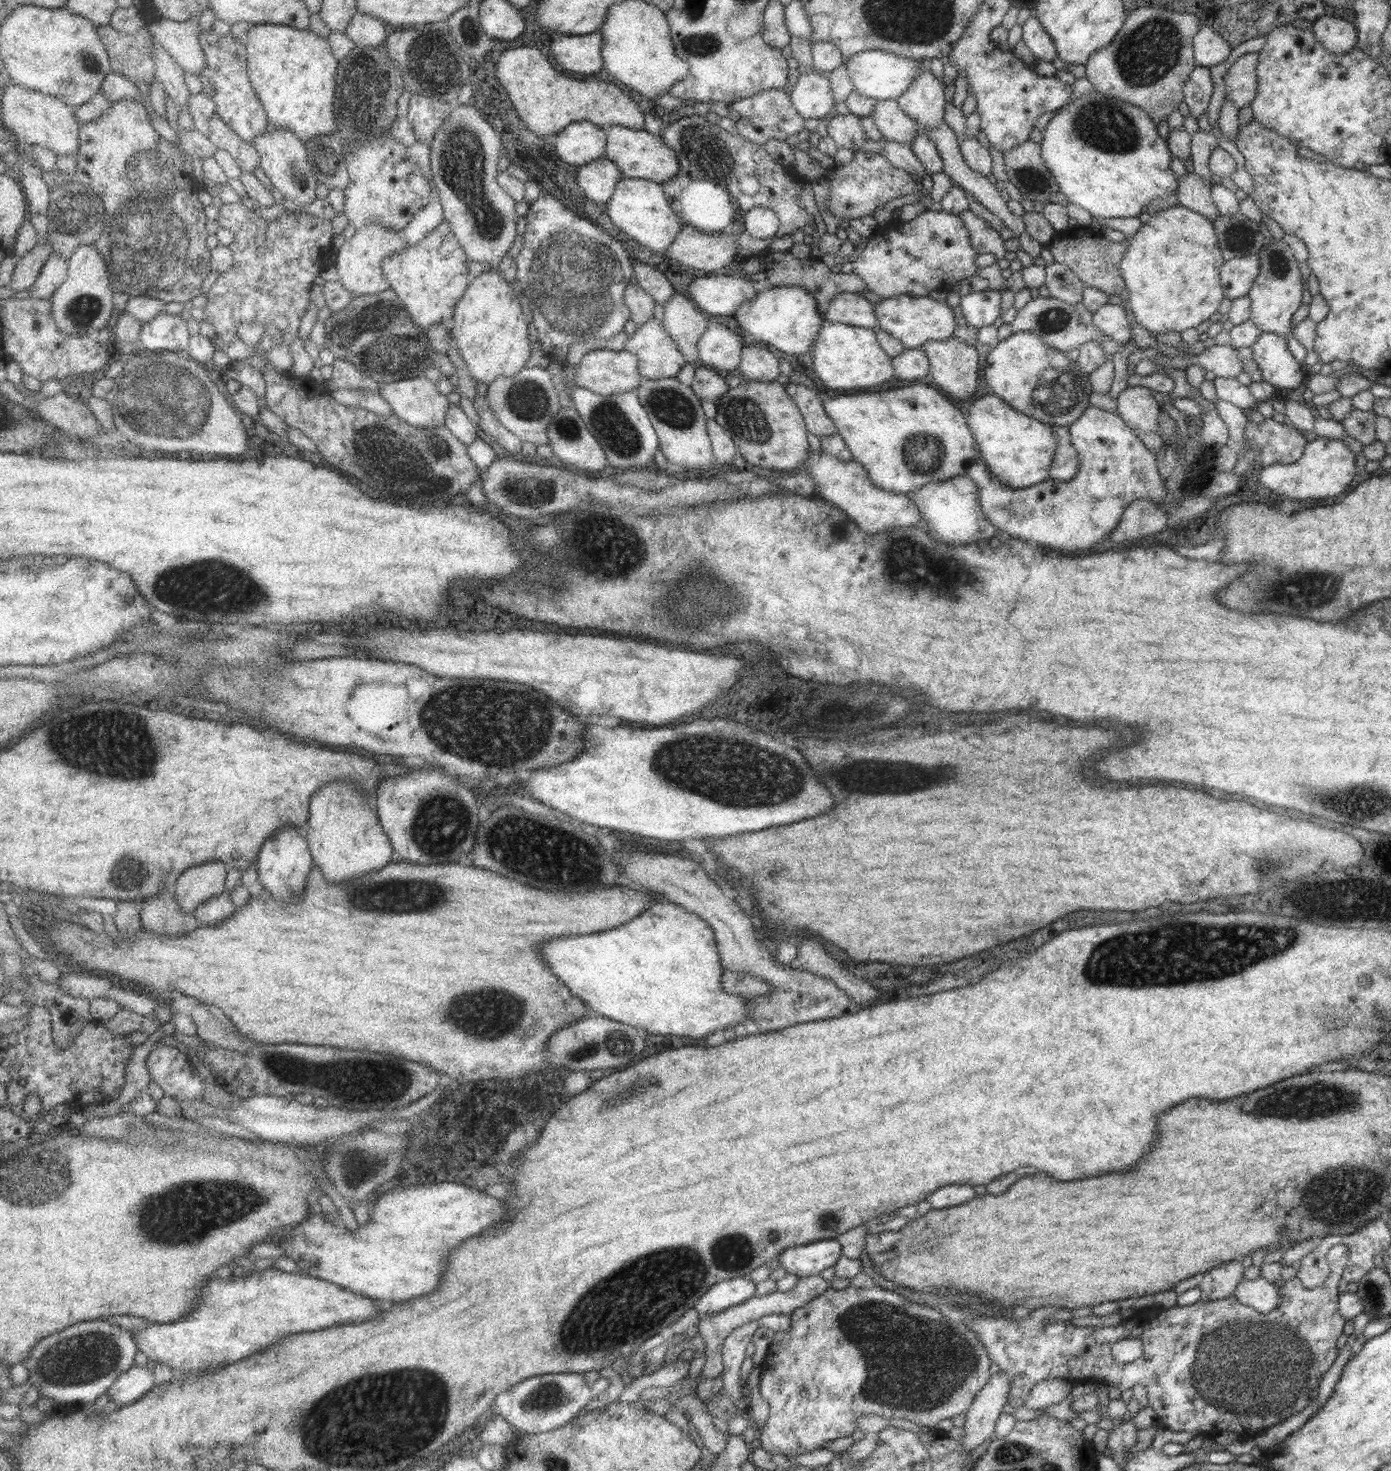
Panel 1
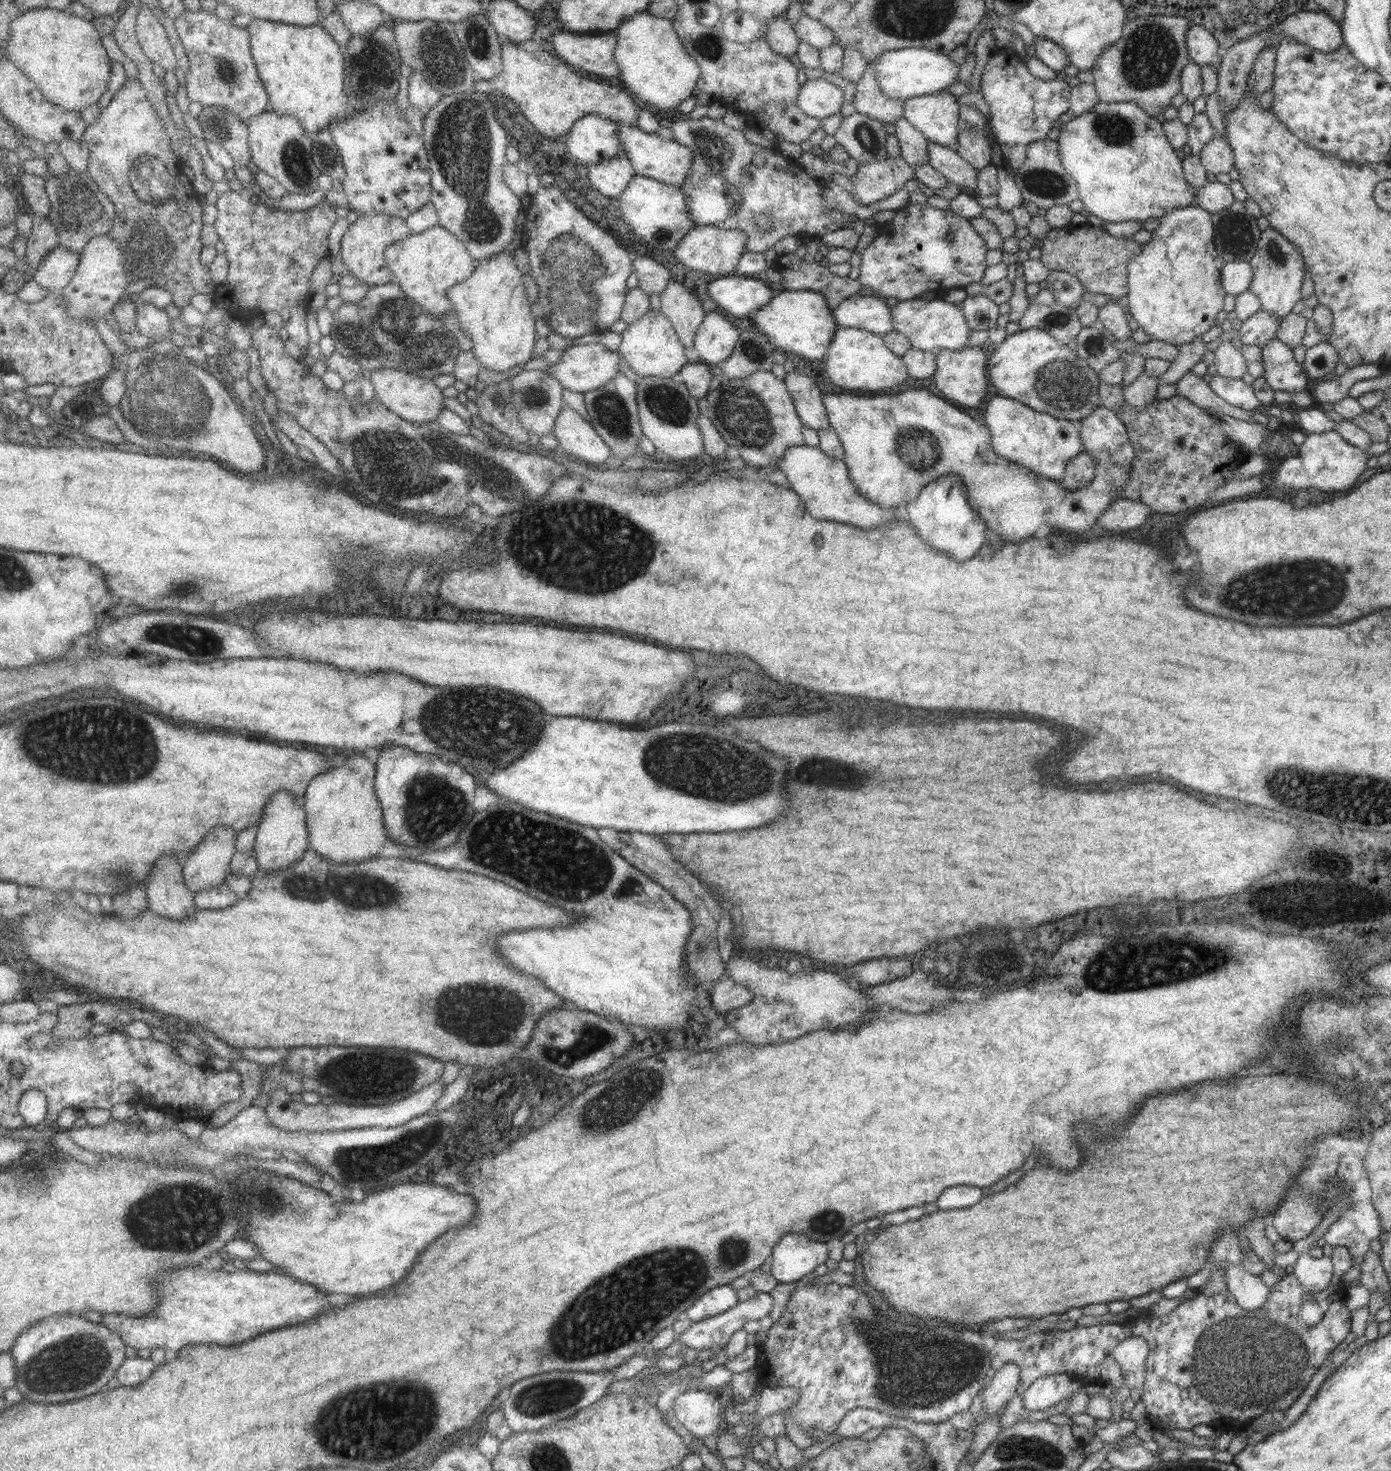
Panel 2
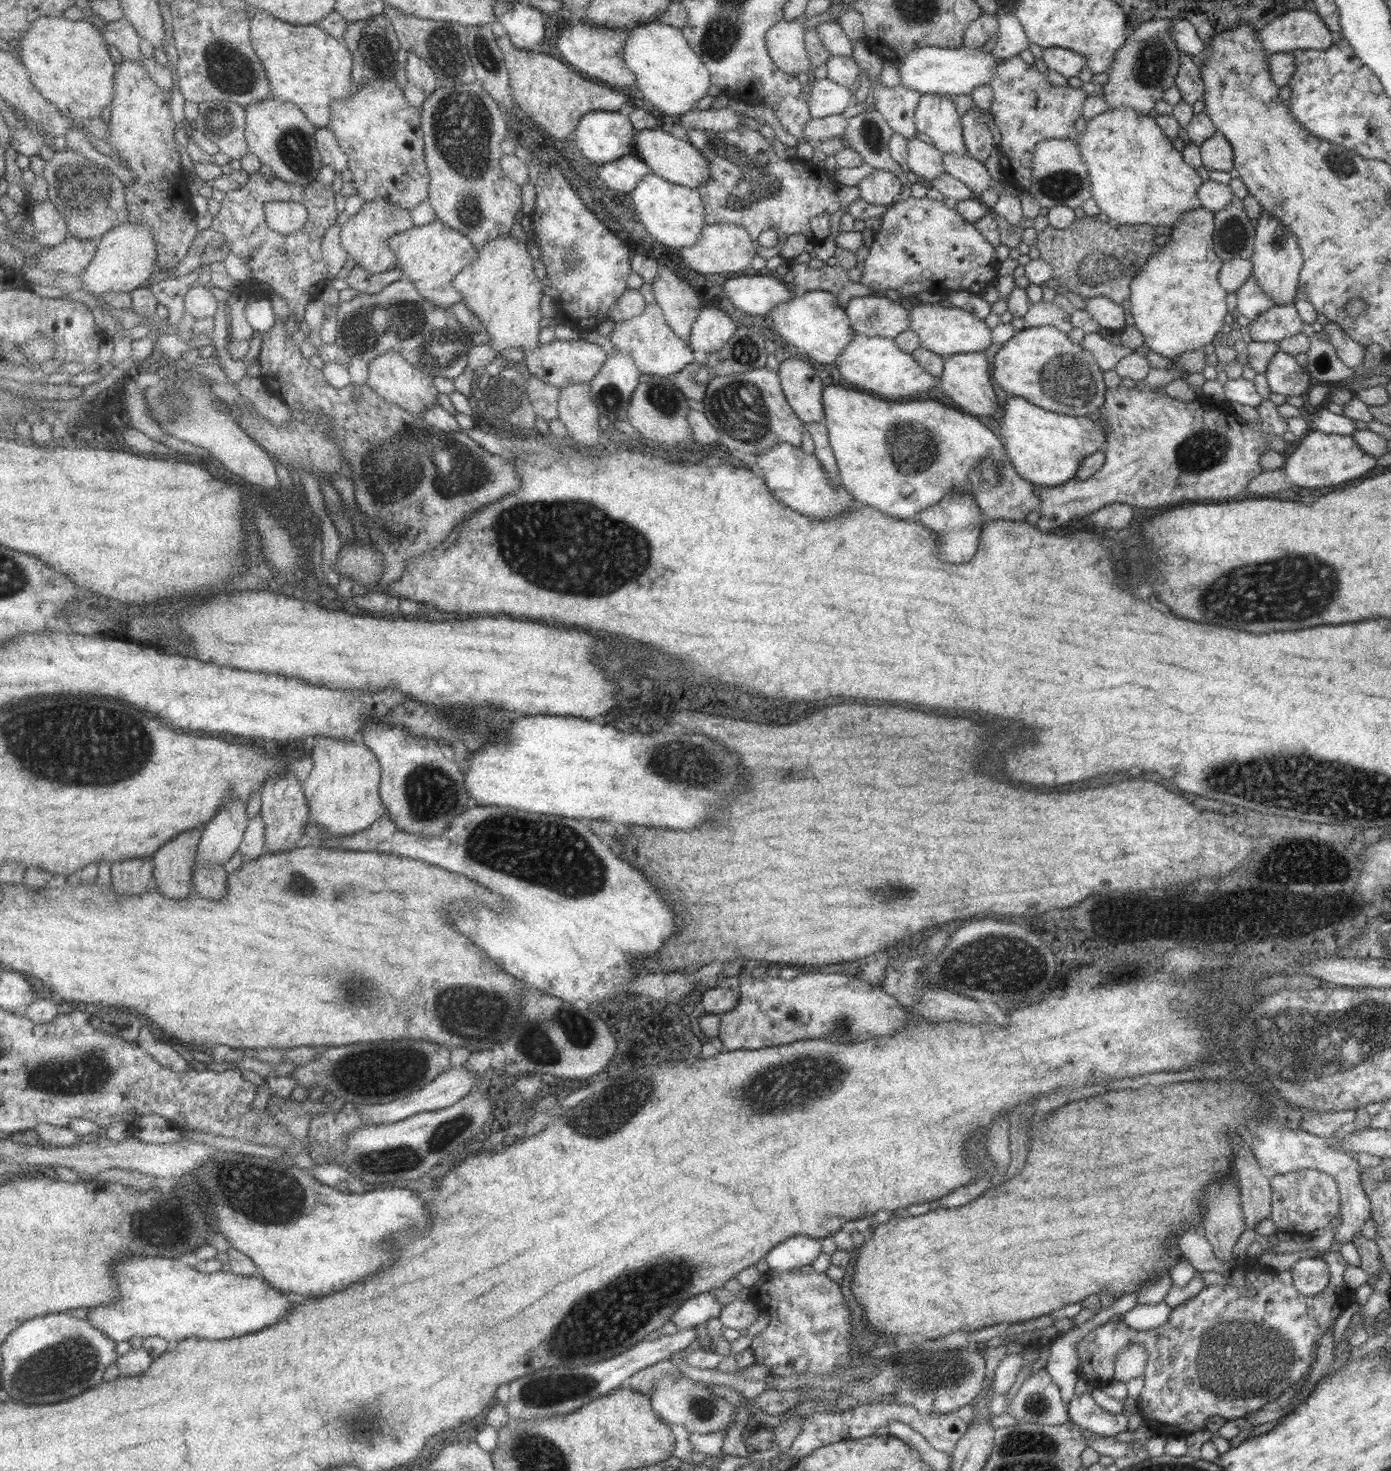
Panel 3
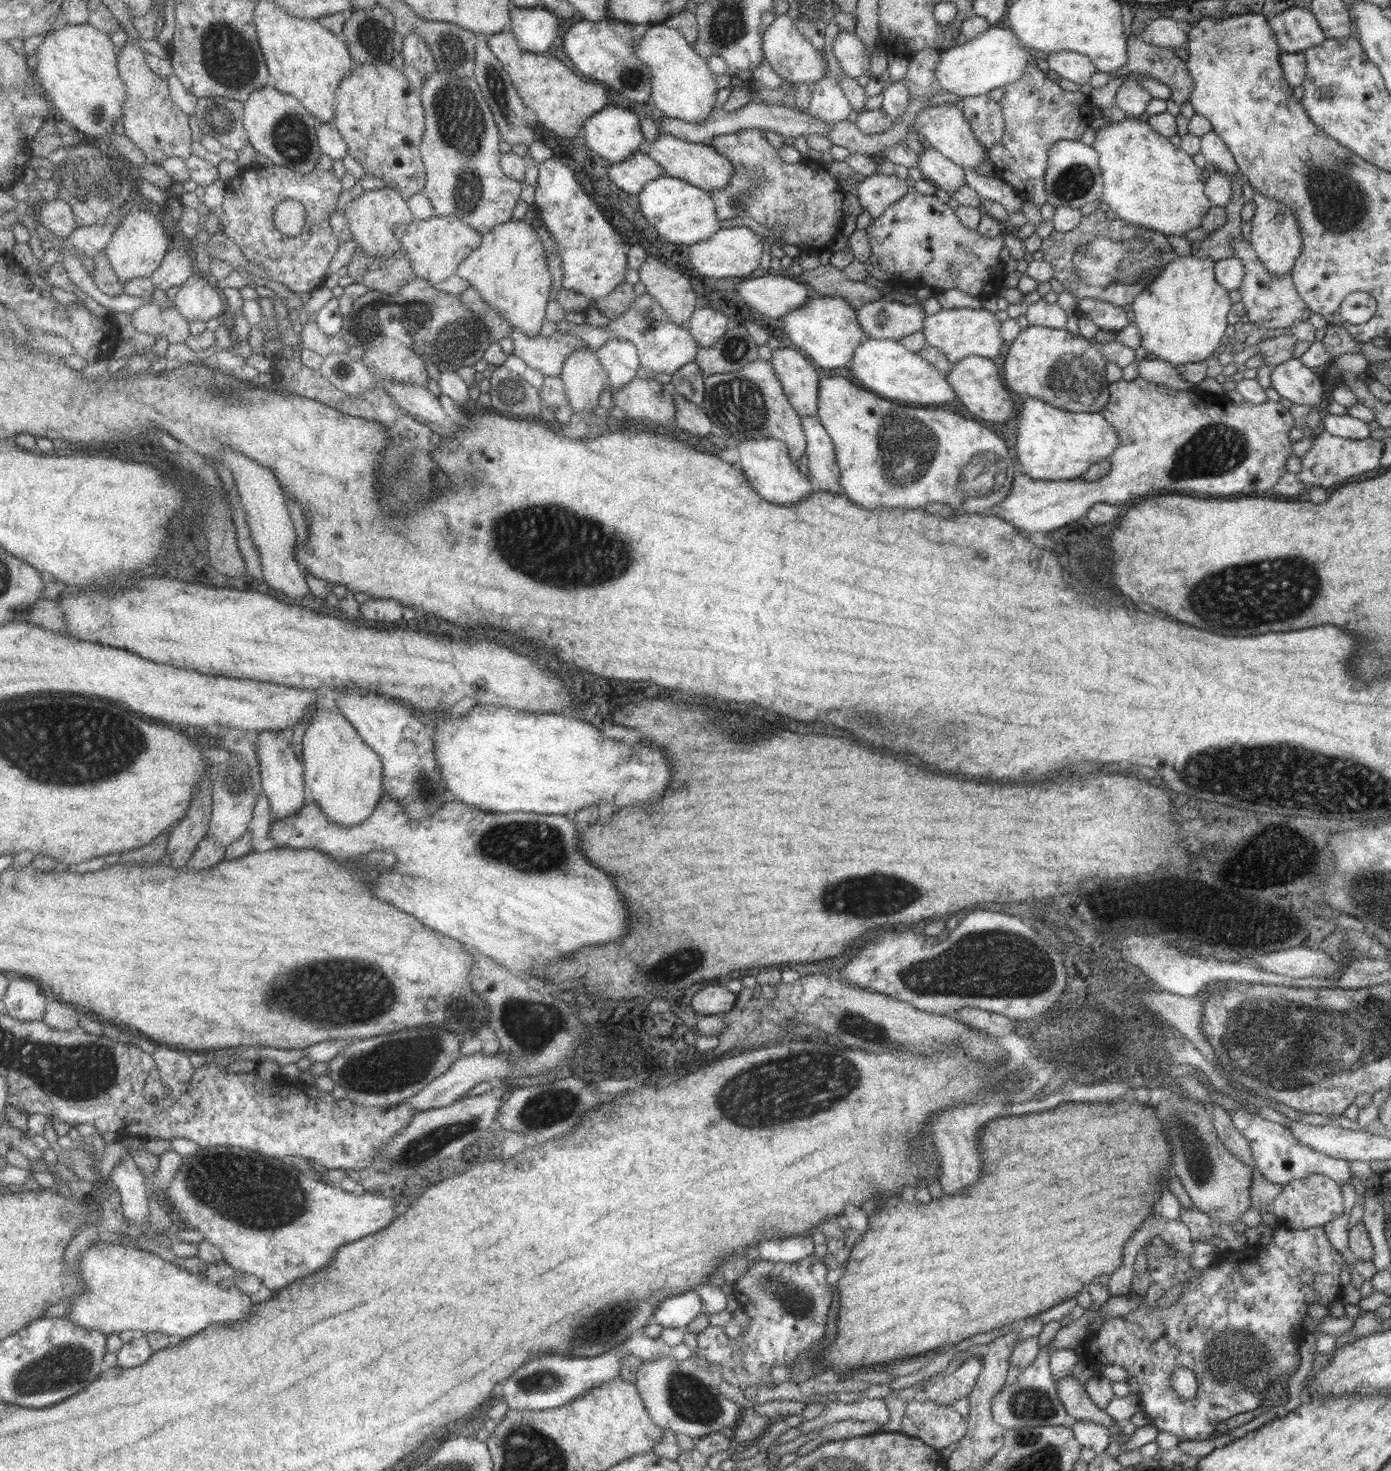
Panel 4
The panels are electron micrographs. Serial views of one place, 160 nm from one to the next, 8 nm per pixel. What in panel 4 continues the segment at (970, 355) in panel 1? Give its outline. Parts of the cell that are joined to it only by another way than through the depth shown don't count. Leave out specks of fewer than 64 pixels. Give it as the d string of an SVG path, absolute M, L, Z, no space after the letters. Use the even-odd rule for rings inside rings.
M971 355L962 358L959 362L955 362L953 368L946 376L949 386L956 394L957 400L975 416L979 416L981 420L989 420L989 422L1007 422L1013 420L1015 416L1015 402L1009 395L1010 391L1005 388L1001 378L999 378L999 370L995 366L994 361Z

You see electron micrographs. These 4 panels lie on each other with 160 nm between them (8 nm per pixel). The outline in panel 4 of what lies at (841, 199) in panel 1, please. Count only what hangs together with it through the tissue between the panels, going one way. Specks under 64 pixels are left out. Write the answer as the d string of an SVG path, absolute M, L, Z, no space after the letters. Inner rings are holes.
M875 172L859 181L852 192L858 197L862 210L874 219L881 216L887 207L897 202L907 191L905 180Z

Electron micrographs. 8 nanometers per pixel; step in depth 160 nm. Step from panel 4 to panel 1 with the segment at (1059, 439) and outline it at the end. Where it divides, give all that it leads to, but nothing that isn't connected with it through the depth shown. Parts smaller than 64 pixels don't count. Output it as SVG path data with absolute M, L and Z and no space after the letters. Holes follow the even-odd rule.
M991 392L971 404L967 412L967 424L978 444L982 461L997 482L1018 489L1034 486L1048 478L1049 467L1056 451L1054 425L1018 413Z

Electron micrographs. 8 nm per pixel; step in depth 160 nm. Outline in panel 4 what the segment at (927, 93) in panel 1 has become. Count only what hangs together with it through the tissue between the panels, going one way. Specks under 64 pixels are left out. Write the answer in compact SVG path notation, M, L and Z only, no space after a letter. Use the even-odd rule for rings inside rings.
M958 103L926 106L920 110L914 120L914 130L923 135L925 145L934 149L961 168L977 168L985 158L988 158L985 148L971 134L969 121L963 116Z

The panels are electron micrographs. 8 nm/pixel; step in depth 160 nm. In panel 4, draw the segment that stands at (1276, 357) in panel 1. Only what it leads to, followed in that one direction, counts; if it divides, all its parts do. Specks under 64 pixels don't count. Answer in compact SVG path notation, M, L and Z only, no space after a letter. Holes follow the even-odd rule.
M1291 357L1276 364L1272 367L1270 379L1271 387L1291 404L1305 404L1313 409L1323 409L1323 377L1319 371L1304 366L1299 358Z

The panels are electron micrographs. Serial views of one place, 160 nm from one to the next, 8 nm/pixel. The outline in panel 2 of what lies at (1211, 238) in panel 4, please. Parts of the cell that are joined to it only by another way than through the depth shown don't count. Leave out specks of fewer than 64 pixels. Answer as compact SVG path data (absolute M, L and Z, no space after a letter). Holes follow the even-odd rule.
M1234 201L1223 210L1210 215L1213 223L1215 250L1224 262L1248 261L1260 239L1256 218L1246 211L1244 203Z

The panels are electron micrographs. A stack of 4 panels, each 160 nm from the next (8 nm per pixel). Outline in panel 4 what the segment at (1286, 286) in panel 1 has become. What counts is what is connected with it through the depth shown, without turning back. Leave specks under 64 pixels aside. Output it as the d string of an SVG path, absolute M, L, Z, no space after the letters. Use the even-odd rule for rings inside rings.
M1254 193L1252 198L1254 204L1254 215L1251 217L1250 245L1262 262L1262 265L1273 276L1281 278L1289 273L1294 260L1301 252L1302 236L1299 232L1297 221L1293 213L1286 208L1282 202L1267 197L1261 193Z

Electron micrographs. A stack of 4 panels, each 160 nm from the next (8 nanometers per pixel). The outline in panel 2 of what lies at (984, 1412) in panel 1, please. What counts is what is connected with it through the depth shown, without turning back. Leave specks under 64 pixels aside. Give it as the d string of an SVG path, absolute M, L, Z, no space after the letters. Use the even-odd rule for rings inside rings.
M1007 1363L995 1370L987 1388L982 1393L981 1410L988 1414L986 1419L999 1414L999 1410L1013 1396L1019 1381L1020 1370L1016 1364Z

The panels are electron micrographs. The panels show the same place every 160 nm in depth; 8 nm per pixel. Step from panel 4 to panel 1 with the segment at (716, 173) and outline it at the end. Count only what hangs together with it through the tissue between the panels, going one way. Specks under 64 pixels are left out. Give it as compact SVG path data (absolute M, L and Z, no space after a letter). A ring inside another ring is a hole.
M613 125L607 129L605 156L620 167L623 177L642 178L656 183L665 182L677 174L678 158L663 142L660 136L653 136L646 130L631 130L625 126Z

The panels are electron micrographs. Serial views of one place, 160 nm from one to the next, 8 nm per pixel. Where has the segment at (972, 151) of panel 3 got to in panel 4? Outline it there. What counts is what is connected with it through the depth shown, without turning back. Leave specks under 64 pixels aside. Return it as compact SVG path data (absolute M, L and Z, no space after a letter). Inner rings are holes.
M988 94L963 97L958 103L969 121L971 134L988 152L1003 135L1004 120L999 103Z

